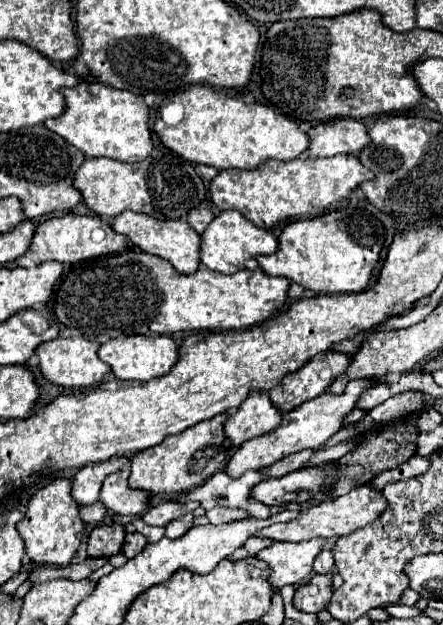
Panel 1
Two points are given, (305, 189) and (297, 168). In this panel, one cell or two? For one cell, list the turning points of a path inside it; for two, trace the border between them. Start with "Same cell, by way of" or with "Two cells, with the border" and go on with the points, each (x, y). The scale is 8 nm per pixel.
Same cell, by way of (303, 175)

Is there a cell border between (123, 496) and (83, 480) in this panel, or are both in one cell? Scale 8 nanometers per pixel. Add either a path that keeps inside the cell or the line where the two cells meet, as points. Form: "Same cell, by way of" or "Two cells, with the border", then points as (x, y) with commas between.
Two cells, with the border (99, 500), (99, 494), (106, 477), (129, 464)

